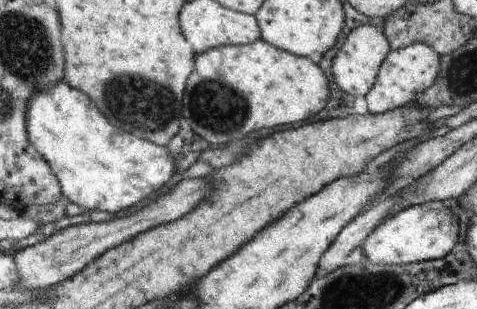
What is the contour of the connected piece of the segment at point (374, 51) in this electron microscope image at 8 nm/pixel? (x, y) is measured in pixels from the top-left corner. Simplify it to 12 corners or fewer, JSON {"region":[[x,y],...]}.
{"region":[[372,25],[352,29],[332,60],[333,80],[366,96],[391,51]]}

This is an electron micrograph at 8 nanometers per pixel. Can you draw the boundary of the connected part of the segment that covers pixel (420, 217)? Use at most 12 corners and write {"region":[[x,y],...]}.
{"region":[[450,203],[408,206],[363,240],[374,264],[444,258],[458,243]]}

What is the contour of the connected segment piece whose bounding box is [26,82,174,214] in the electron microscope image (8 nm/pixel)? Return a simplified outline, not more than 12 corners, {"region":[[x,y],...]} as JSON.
{"region":[[67,82],[26,106],[66,201],[120,212],[174,174]]}

